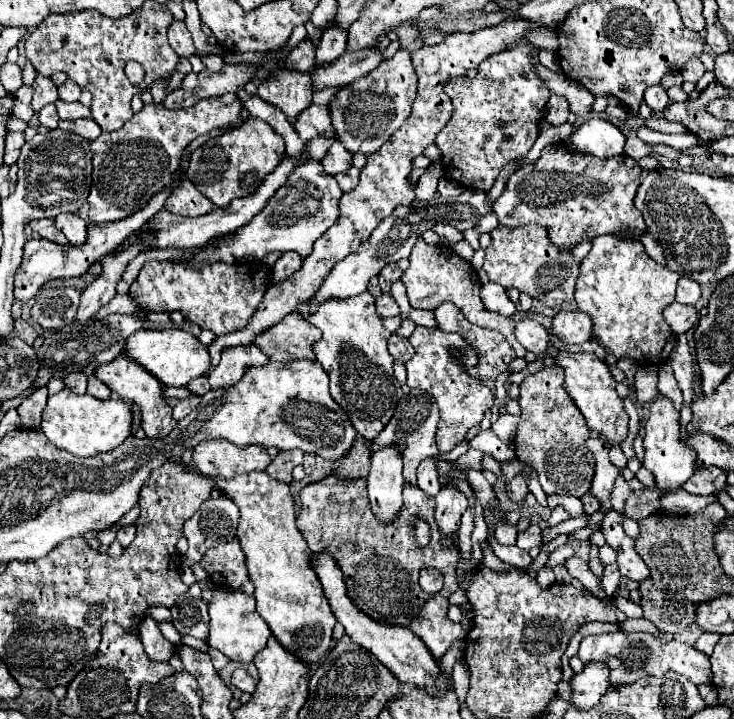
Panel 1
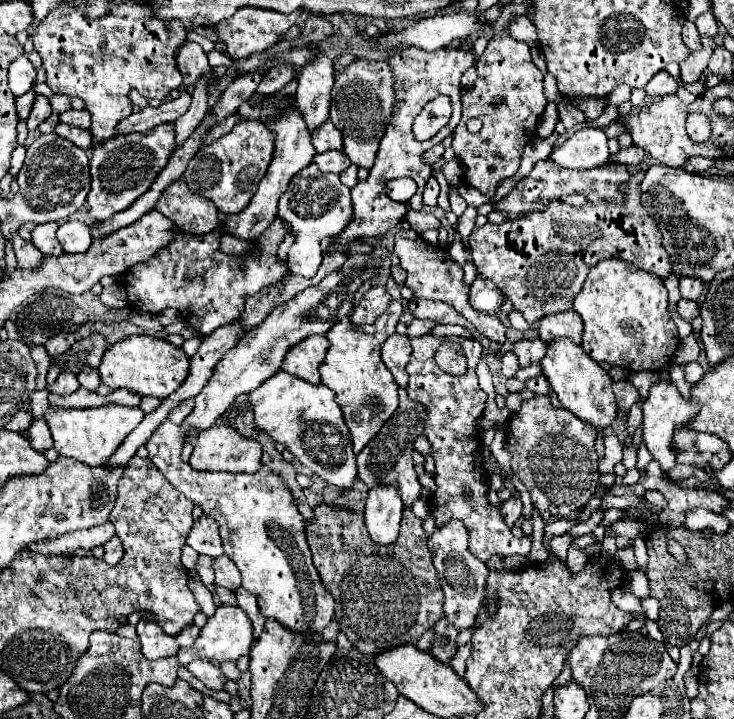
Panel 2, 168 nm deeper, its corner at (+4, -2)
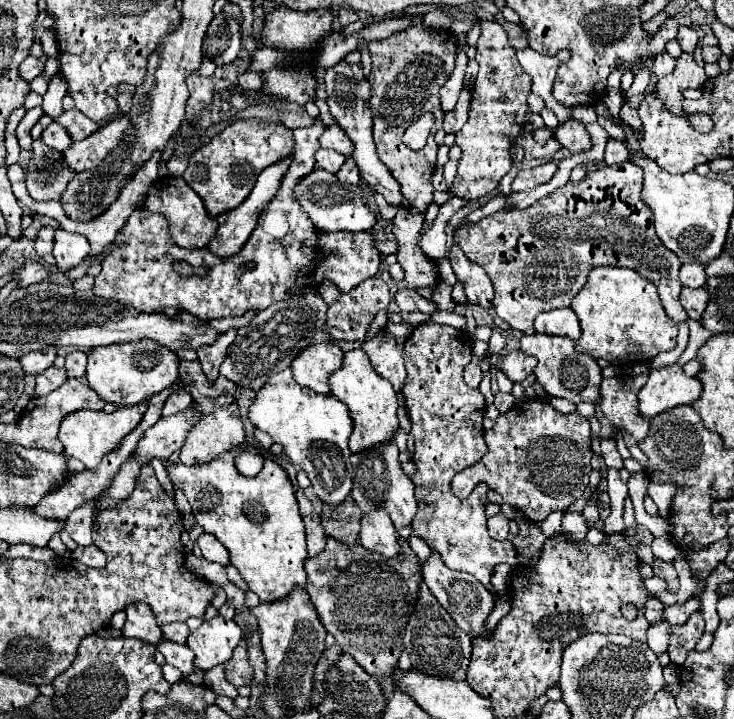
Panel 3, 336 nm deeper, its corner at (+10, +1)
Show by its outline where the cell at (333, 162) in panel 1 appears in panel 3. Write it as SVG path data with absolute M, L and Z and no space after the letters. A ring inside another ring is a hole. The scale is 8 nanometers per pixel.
M320 148L320 150L316 152L316 164L318 164L318 168L328 170L328 172L332 172L332 174L336 174L336 172L340 170L340 166L344 164L344 160L346 160L346 158L344 158L342 154L332 152L332 150Z

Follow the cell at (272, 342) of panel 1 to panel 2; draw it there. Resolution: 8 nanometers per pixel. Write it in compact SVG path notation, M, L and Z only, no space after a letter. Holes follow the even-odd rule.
M310 335L310 339L302 339L298 347L290 347L290 355L286 355L282 369L296 377L306 379L312 385L320 383L318 367L324 361L324 353L328 347L328 339L324 335Z

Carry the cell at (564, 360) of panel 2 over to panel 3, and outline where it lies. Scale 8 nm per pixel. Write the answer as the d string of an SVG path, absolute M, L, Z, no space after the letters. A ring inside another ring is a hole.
M532 334L532 336L522 336L520 338L520 350L524 354L536 356L538 364L534 368L534 376L542 384L542 388L556 398L566 398L572 402L592 402L596 404L600 400L600 366L596 360L588 354L578 354L574 350L572 338L564 336L550 336L550 334Z

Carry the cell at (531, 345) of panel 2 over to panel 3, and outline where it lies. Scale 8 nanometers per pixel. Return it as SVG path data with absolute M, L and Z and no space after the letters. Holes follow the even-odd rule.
M520 350L510 352L510 354L504 356L502 362L500 362L502 372L504 372L512 382L522 382L526 376L532 374L534 366L536 366L536 358L534 358L534 356L528 356L528 354L522 354Z

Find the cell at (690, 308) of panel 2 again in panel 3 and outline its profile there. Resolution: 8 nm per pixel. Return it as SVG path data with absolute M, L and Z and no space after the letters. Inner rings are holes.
M706 286L696 288L696 290L682 288L680 302L682 302L684 310L688 312L688 316L690 316L692 320L700 320L700 316L704 314L704 308L706 308L706 304L708 304L708 290L706 290Z

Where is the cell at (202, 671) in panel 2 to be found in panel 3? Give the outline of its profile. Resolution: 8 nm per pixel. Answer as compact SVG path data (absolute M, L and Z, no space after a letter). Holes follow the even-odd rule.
M162 638L158 644L158 650L164 654L164 660L176 666L184 676L188 676L194 670L194 652L188 646Z

